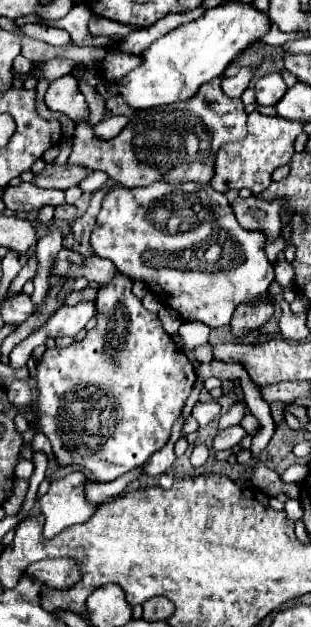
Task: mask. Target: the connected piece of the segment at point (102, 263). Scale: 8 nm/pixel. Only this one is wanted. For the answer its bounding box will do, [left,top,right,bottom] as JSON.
[54,250,118,286]

